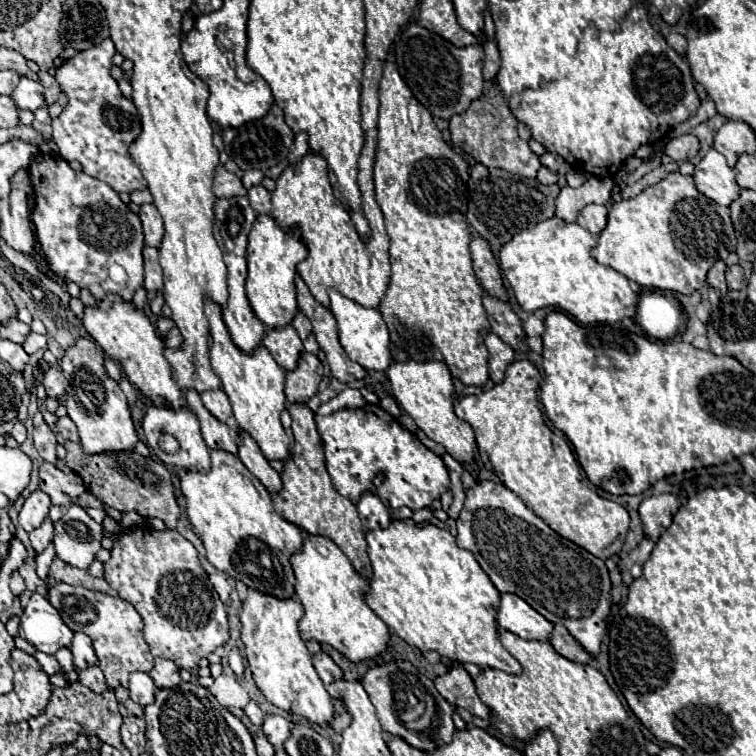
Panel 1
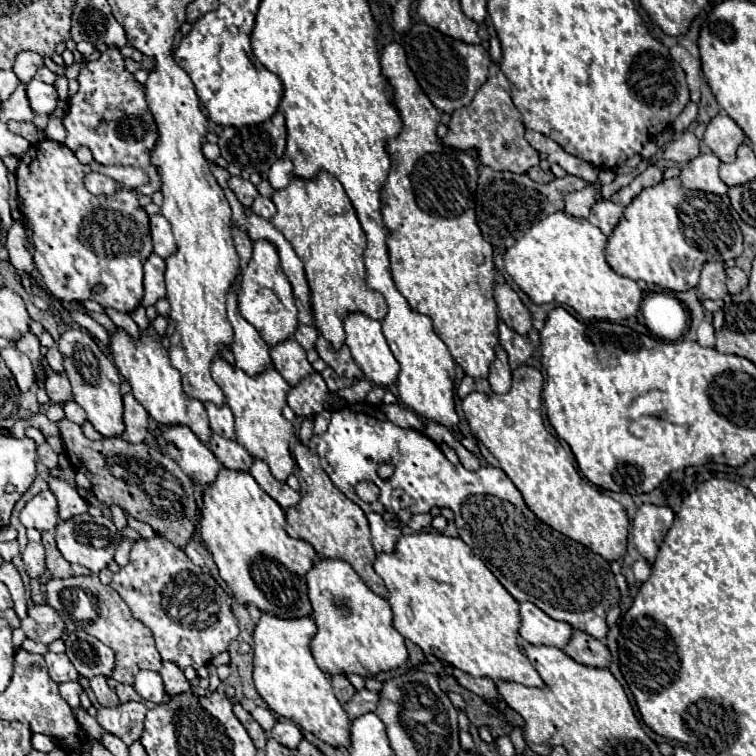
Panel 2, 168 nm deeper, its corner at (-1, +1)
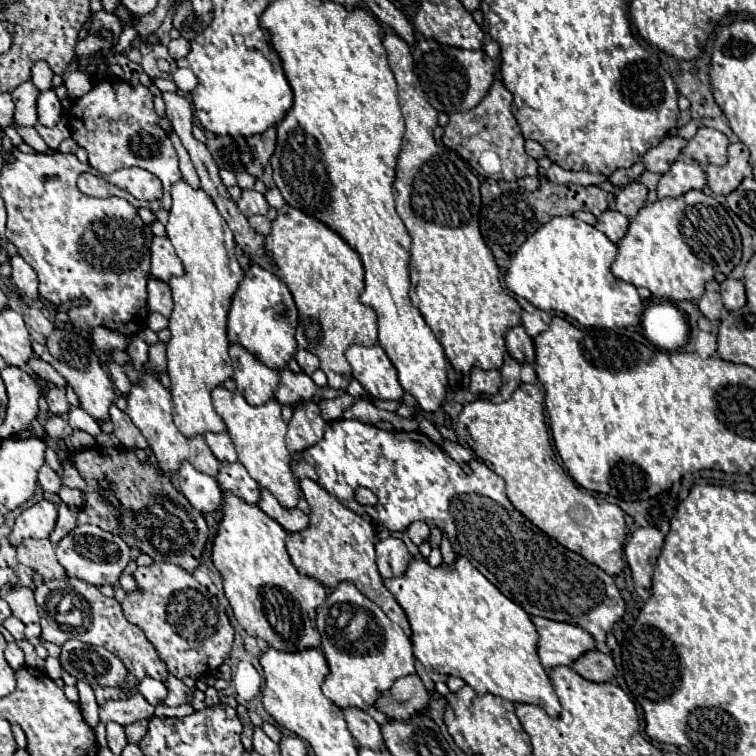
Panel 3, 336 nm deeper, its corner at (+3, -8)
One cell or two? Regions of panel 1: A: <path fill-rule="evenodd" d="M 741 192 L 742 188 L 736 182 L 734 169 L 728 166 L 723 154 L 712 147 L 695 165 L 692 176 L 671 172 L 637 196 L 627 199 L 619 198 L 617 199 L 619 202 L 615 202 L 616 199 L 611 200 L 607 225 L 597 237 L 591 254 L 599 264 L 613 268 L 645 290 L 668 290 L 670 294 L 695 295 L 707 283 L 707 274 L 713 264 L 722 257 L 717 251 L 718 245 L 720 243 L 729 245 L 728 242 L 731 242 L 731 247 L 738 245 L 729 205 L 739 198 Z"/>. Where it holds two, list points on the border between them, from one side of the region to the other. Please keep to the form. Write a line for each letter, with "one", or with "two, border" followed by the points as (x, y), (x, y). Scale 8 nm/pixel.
A: two, border (693, 175), (694, 186), (700, 193), (728, 207)

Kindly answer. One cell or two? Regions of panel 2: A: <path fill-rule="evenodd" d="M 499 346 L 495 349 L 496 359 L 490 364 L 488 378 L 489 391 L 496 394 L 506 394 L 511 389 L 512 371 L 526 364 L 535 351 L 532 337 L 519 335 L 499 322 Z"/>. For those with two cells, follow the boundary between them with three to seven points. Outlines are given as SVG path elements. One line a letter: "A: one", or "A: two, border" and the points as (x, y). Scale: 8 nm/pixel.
A: two, border (499, 346), (503, 348), (508, 365), (512, 370)

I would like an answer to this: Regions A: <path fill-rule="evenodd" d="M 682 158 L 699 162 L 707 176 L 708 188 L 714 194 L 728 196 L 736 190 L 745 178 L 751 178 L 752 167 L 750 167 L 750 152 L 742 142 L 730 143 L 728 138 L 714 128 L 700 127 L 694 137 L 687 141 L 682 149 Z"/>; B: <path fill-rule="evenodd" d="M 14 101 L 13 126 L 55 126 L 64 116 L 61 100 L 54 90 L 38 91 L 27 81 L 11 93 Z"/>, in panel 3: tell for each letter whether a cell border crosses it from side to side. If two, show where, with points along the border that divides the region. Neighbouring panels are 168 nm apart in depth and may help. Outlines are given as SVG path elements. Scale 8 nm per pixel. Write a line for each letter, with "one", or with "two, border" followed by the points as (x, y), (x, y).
A: two, border (731, 143), (727, 146), (727, 159), (723, 165), (710, 163), (705, 168)
B: two, border (39, 91), (35, 99), (38, 123)

